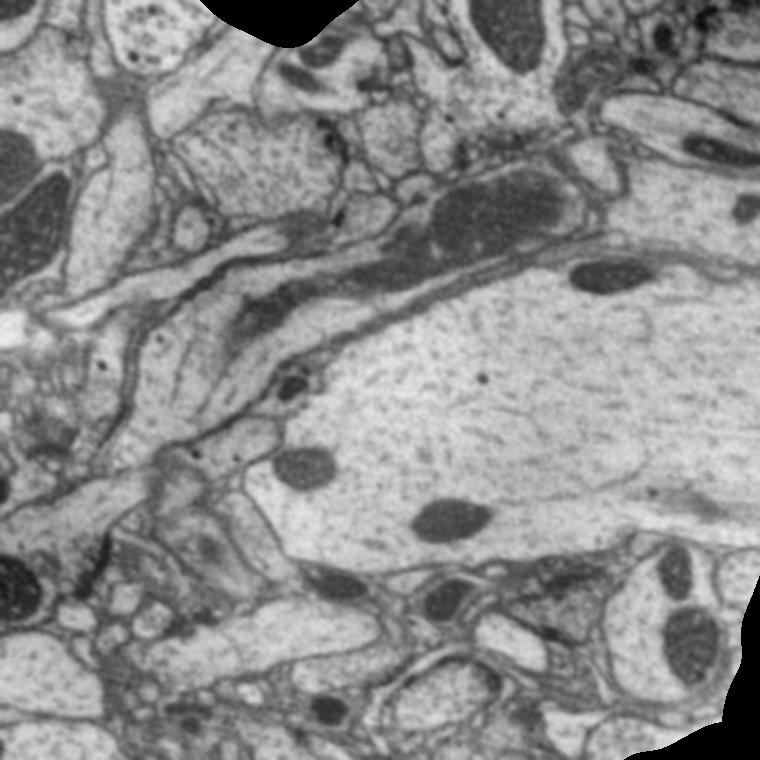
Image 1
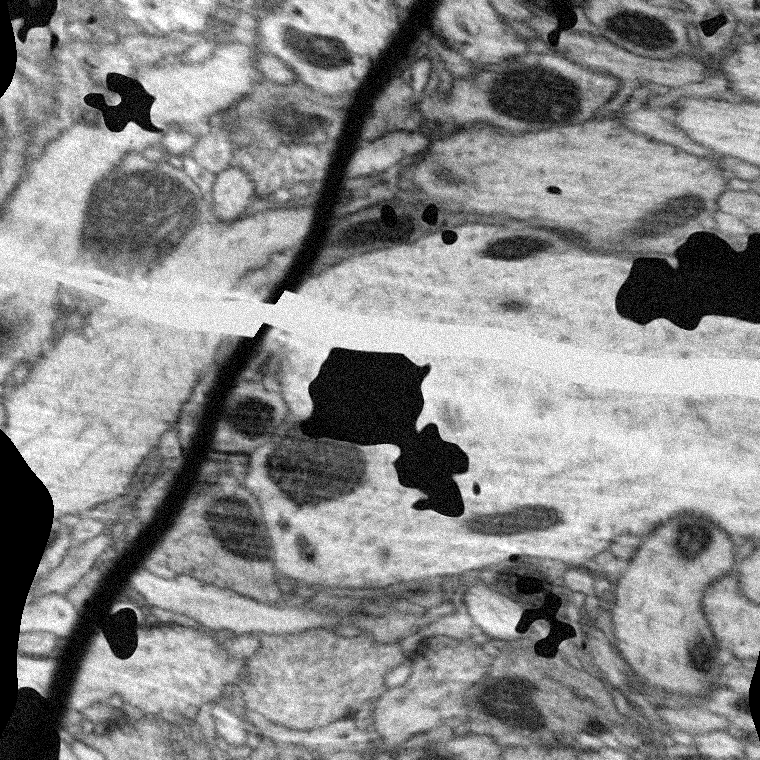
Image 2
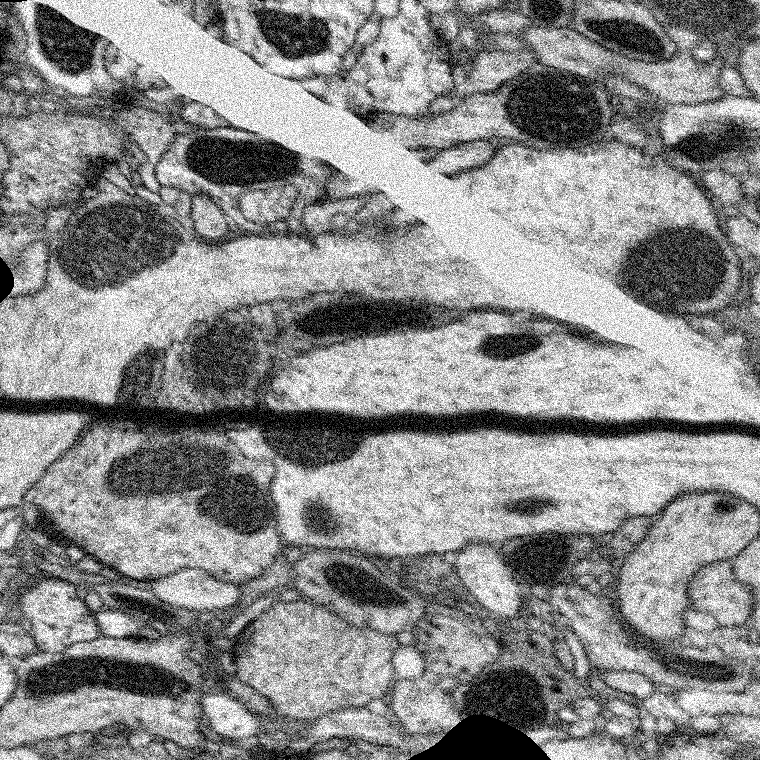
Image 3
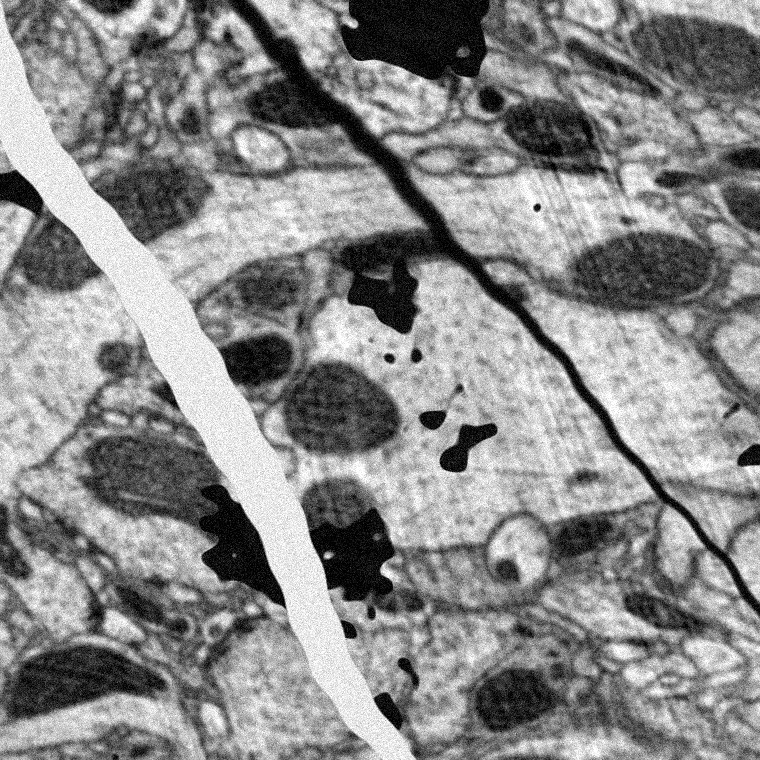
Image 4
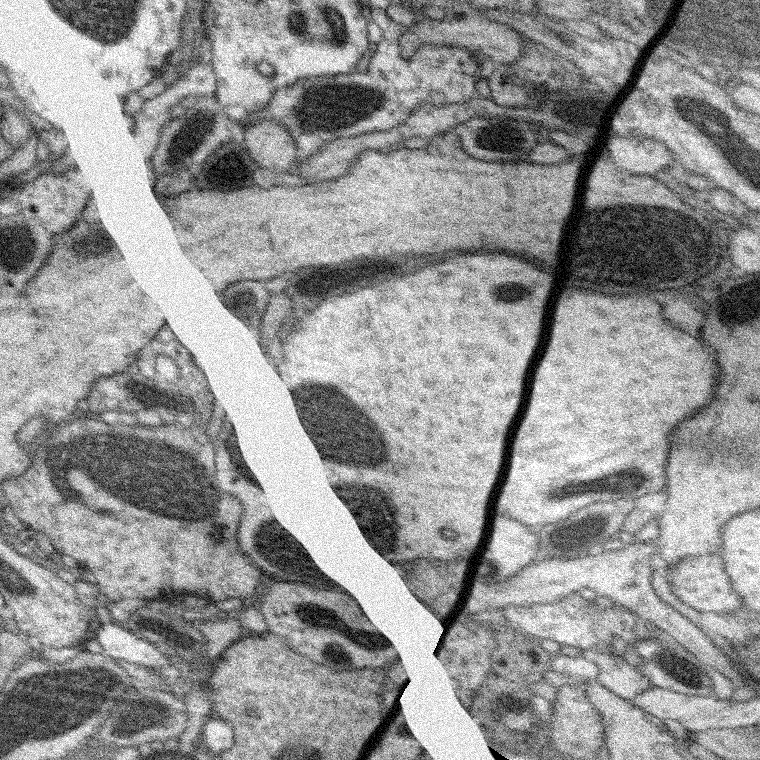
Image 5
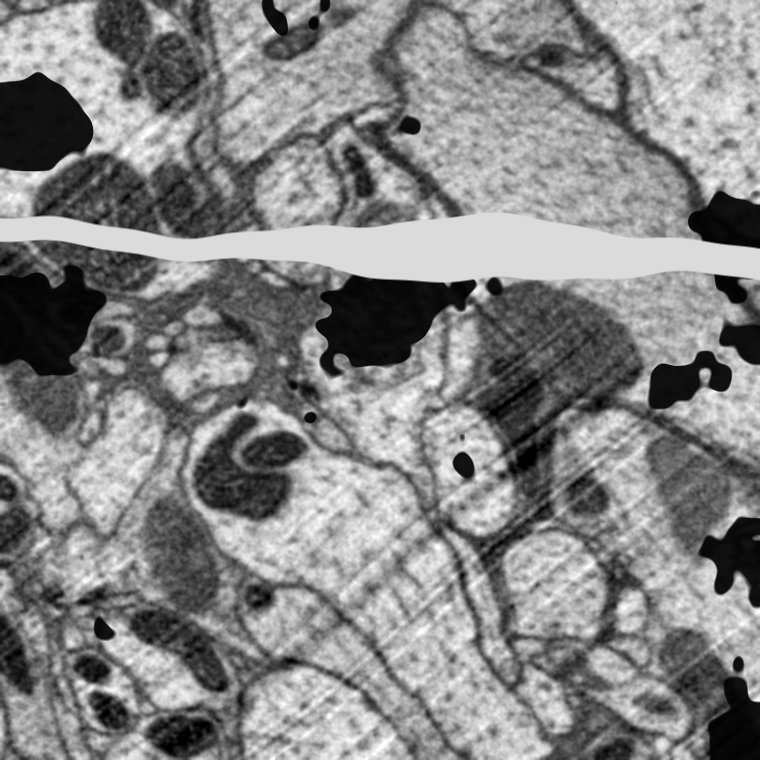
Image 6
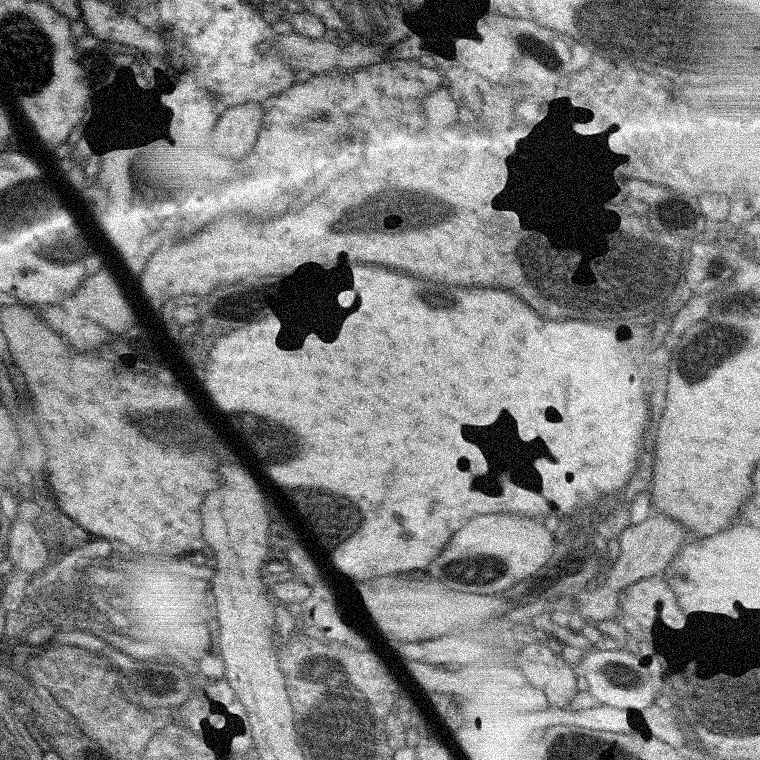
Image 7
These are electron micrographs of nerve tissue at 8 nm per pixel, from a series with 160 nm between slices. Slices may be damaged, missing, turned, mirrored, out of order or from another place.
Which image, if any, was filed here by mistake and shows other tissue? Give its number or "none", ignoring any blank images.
6

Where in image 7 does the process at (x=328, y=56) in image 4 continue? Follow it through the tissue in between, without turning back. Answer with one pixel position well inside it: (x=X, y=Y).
(x=214, y=36)

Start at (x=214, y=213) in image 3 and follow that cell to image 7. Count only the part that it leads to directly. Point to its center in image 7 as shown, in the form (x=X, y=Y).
(x=234, y=135)

